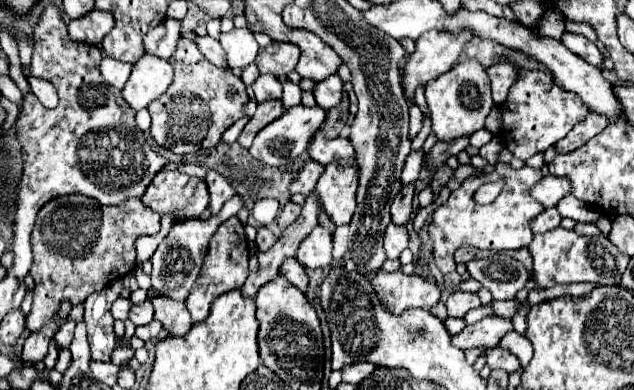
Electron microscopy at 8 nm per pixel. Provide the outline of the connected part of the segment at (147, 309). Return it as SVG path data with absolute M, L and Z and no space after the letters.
M145 300L143 304L133 304L131 310L129 310L129 320L135 324L135 326L143 326L143 324L149 324L153 320L153 306L149 300Z

